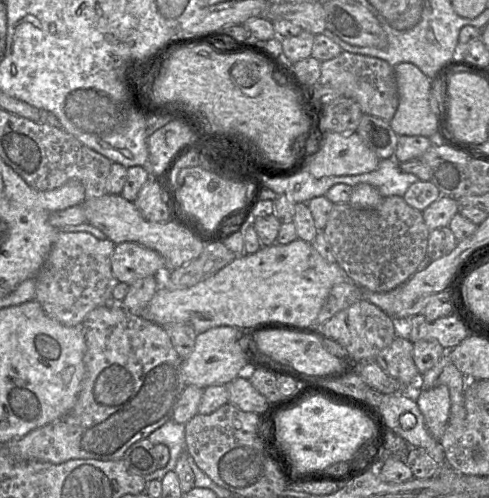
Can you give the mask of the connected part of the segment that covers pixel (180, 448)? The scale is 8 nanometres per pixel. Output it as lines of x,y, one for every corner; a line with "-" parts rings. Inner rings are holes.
170,419
161,427
153,431
148,440
153,444
164,444
169,448
170,459
166,466
156,474
144,477
146,482
151,480
162,480
166,473
174,471
177,460
183,451
186,451
185,424
179,424

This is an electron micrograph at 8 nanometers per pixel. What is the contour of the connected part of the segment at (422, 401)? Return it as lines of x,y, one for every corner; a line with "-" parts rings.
441,385
428,390
415,389
415,400
427,430
436,441
440,441
449,420
451,406
447,386

